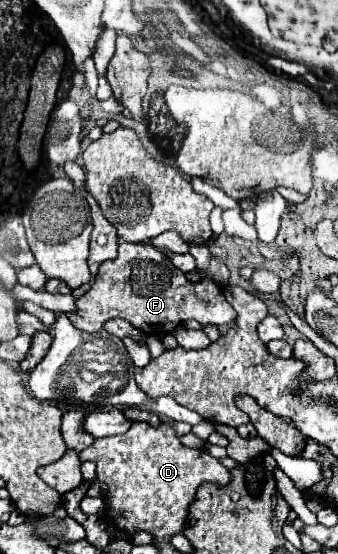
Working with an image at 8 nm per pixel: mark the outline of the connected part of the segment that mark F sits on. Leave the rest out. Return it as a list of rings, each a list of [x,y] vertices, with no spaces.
[[[127,242],[119,244],[117,258],[105,260],[99,266],[99,272],[95,274],[89,292],[83,294],[81,298],[77,298],[75,306],[77,306],[77,310],[67,312],[67,318],[83,332],[101,332],[103,324],[111,318],[123,318],[145,334],[173,332],[179,324],[183,324],[185,320],[191,320],[191,318],[197,320],[201,326],[205,326],[205,324],[215,324],[215,326],[233,324],[235,318],[237,318],[237,312],[225,300],[223,290],[217,284],[213,284],[209,280],[189,282],[185,278],[185,274],[171,264],[171,258],[165,252],[161,252],[161,250],[157,250],[149,244],[127,244]]]

